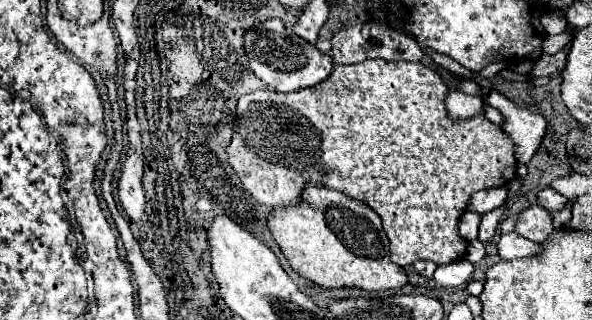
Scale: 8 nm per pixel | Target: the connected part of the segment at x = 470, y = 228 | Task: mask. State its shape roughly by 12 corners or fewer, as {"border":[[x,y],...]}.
{"border":[[465,211],[461,217],[461,237],[477,239],[481,213]]}

